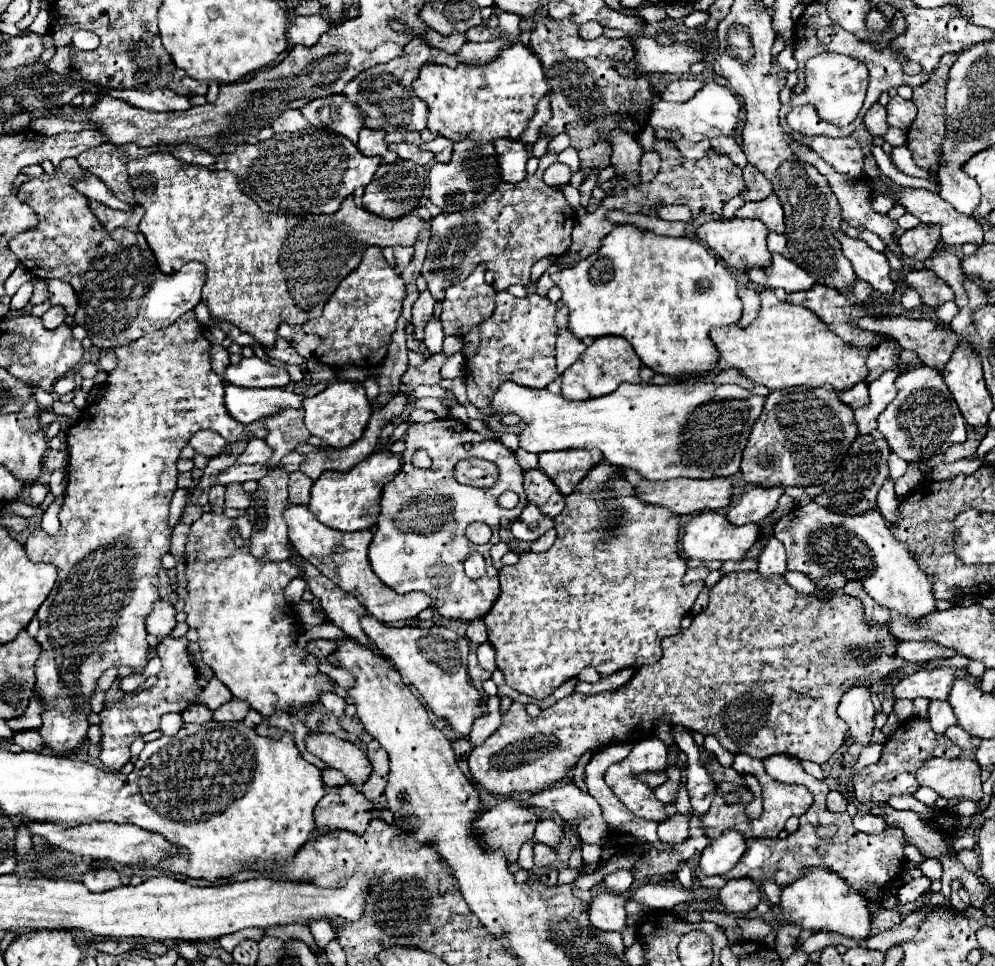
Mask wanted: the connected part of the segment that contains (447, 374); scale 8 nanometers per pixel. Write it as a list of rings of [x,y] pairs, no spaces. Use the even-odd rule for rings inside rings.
[[[453,354],[441,368],[441,378],[453,380],[465,374],[465,356],[463,354]]]

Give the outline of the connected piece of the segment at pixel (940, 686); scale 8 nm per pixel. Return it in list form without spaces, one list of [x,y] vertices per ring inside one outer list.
[[[935,668],[935,670],[921,670],[907,678],[903,678],[893,694],[897,698],[927,698],[927,700],[947,700],[949,688],[953,686],[953,678],[967,678],[969,682],[979,682],[973,678],[965,668]]]

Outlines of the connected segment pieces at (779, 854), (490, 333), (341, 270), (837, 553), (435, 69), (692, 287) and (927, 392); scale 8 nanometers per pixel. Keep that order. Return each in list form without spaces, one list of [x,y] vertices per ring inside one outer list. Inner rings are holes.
[[[777,754],[777,756],[765,758],[763,762],[765,762],[765,770],[769,770],[771,778],[775,778],[779,782],[795,782],[795,784],[809,788],[809,792],[813,794],[813,804],[803,816],[799,816],[797,832],[789,834],[787,838],[783,838],[783,840],[781,838],[749,838],[745,854],[741,856],[737,866],[725,874],[725,878],[733,880],[733,878],[747,876],[755,882],[763,882],[765,878],[769,878],[769,880],[777,882],[779,886],[785,886],[785,884],[789,884],[789,880],[795,880],[805,868],[823,866],[823,868],[837,872],[841,878],[845,878],[847,884],[853,886],[853,890],[859,892],[861,896],[865,896],[867,900],[881,896],[885,886],[889,884],[889,880],[899,876],[903,862],[905,862],[903,848],[907,844],[905,844],[905,838],[901,836],[901,830],[887,826],[879,834],[859,832],[859,830],[855,830],[851,816],[847,812],[833,814],[827,810],[825,798],[829,794],[829,786],[825,782],[813,778],[811,774],[807,774],[797,758]],[[821,826],[835,826],[837,828],[835,836],[819,838],[817,828],[821,828]]]
[[[497,292],[495,312],[491,314],[491,318],[477,324],[477,330],[481,336],[477,352],[467,358],[469,370],[465,374],[465,384],[467,384],[467,398],[473,406],[477,406],[479,410],[485,410],[489,406],[493,392],[505,380],[511,380],[515,384],[529,386],[529,388],[545,388],[549,382],[559,378],[557,366],[555,366],[555,342],[557,342],[557,330],[559,330],[553,322],[555,310],[557,310],[555,302],[551,302],[545,296],[539,296],[537,292],[527,294],[525,298],[515,298],[509,292]]]
[[[153,152],[141,160],[131,160],[127,172],[129,184],[135,188],[135,200],[145,208],[139,232],[147,238],[161,272],[173,274],[191,260],[203,262],[207,266],[207,282],[202,301],[207,304],[211,316],[235,324],[267,348],[275,344],[275,332],[281,322],[299,328],[307,320],[319,318],[327,298],[335,292],[339,282],[359,266],[369,246],[413,246],[419,238],[419,230],[427,224],[413,212],[397,220],[387,220],[359,208],[353,200],[345,200],[333,214],[309,214],[305,218],[293,214],[267,214],[243,194],[233,172],[211,172],[201,166],[185,164],[169,152]]]
[[[809,502],[799,506],[799,512],[781,518],[775,524],[775,536],[787,550],[787,570],[803,572],[811,580],[841,572],[847,580],[861,582],[865,592],[877,604],[911,622],[919,622],[937,610],[931,578],[919,570],[915,554],[903,542],[893,538],[877,510],[845,516]]]
[[[517,42],[517,44],[511,44],[511,46],[503,46],[501,50],[499,50],[499,54],[497,54],[497,58],[493,58],[493,60],[489,60],[487,64],[457,64],[457,68],[449,68],[449,66],[439,66],[439,64],[423,64],[421,68],[419,68],[419,76],[413,80],[413,90],[415,90],[415,94],[421,98],[421,100],[425,100],[427,102],[427,106],[429,106],[429,116],[427,116],[427,128],[431,130],[431,132],[437,132],[437,134],[441,134],[441,136],[445,136],[445,138],[449,138],[449,140],[453,140],[453,142],[457,142],[457,140],[463,140],[463,138],[473,138],[473,140],[477,140],[477,142],[493,142],[493,140],[497,140],[497,138],[501,138],[501,136],[509,136],[511,140],[517,140],[519,136],[521,136],[521,132],[525,130],[525,126],[527,126],[527,120],[535,114],[535,106],[537,106],[537,102],[543,98],[547,94],[547,78],[545,74],[543,74],[543,66],[541,66],[541,62],[539,62],[539,58],[527,48],[527,46],[523,46],[521,42]]]
[[[619,224],[615,226],[603,240],[601,240],[601,246],[595,254],[587,256],[585,260],[579,260],[573,268],[565,268],[565,270],[559,270],[559,272],[553,272],[551,274],[551,280],[555,282],[555,286],[561,288],[563,292],[563,302],[565,306],[569,308],[569,330],[577,336],[577,338],[599,338],[599,336],[605,336],[605,334],[615,334],[615,336],[623,336],[625,340],[631,342],[631,346],[635,348],[637,356],[641,358],[641,362],[645,366],[649,366],[651,370],[659,372],[659,374],[665,374],[665,376],[671,376],[671,378],[681,378],[681,376],[695,376],[695,374],[705,374],[705,372],[711,372],[715,362],[717,362],[717,350],[711,346],[711,340],[709,340],[709,328],[713,326],[727,326],[727,324],[733,324],[733,322],[739,322],[741,318],[741,300],[737,298],[737,282],[731,274],[731,270],[721,262],[717,260],[699,240],[691,240],[691,238],[667,238],[667,236],[657,236],[653,234],[651,230],[641,230],[633,224]]]
[[[929,366],[903,372],[897,380],[895,400],[879,414],[877,430],[885,436],[891,450],[907,460],[919,462],[935,454],[943,454],[953,444],[963,444],[967,440],[967,422],[957,408],[953,396],[941,380],[941,372]]]

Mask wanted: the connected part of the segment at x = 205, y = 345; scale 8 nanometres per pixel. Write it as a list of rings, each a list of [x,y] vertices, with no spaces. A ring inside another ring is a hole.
[[[193,310],[185,312],[167,328],[147,332],[131,344],[113,348],[111,352],[117,356],[117,368],[109,372],[103,382],[107,392],[87,406],[79,424],[73,424],[67,430],[69,464],[67,492],[59,510],[61,530],[55,536],[49,536],[39,528],[33,530],[25,542],[25,552],[31,562],[49,562],[59,570],[53,592],[37,610],[41,622],[37,640],[45,646],[35,664],[35,690],[45,706],[41,712],[43,724],[39,734],[43,738],[43,748],[53,754],[75,752],[87,744],[91,698],[99,678],[109,668],[129,666],[133,668],[133,674],[143,674],[147,666],[149,644],[145,640],[145,616],[159,598],[159,558],[169,552],[169,502],[177,490],[179,474],[175,462],[179,460],[179,452],[187,444],[189,436],[197,430],[213,430],[227,442],[241,440],[247,434],[253,438],[265,438],[261,422],[255,422],[253,426],[237,424],[237,420],[225,412],[225,384],[211,368],[209,348],[211,342],[205,338],[205,330]],[[73,642],[97,642],[97,650],[89,656],[79,656],[73,650]]]

